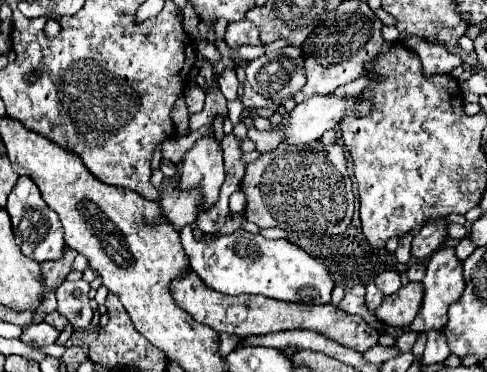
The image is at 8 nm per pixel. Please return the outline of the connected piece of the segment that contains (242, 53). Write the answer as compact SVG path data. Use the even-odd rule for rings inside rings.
M239 46L237 52L239 52L239 58L245 62L251 62L253 58L263 56L263 48L257 48L257 46Z

